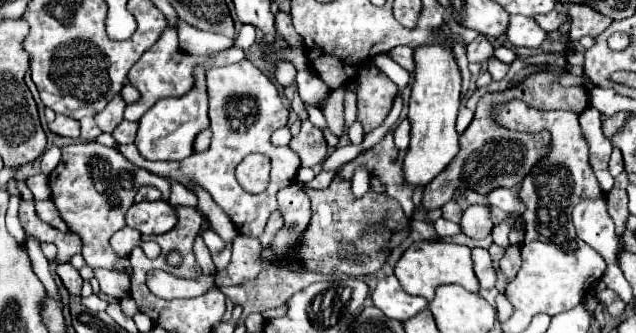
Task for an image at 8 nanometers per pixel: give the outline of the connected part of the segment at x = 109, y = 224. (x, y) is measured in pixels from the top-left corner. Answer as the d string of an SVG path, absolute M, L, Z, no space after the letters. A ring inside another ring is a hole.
M97 141L73 143L61 151L61 163L49 175L51 201L57 205L57 211L69 229L81 237L85 263L93 269L103 267L117 271L115 265L121 257L113 251L109 239L115 231L125 227L125 213L133 205L137 189L143 185L153 185L163 193L165 201L169 201L169 183L159 175L137 169L117 149L99 145Z

